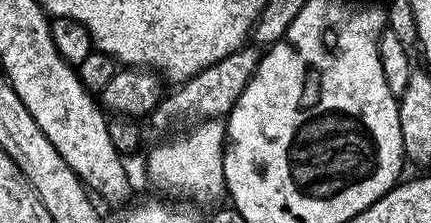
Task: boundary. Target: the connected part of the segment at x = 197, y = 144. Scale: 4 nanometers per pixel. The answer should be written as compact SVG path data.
M206 119L202 123L189 126L183 133L176 133L169 143L160 143L148 155L148 175L161 187L164 191L181 191L184 195L189 195L192 199L197 199L200 203L208 203L211 199L216 199L221 194L225 194L226 188L224 186L224 132L226 130L225 124L220 119Z

